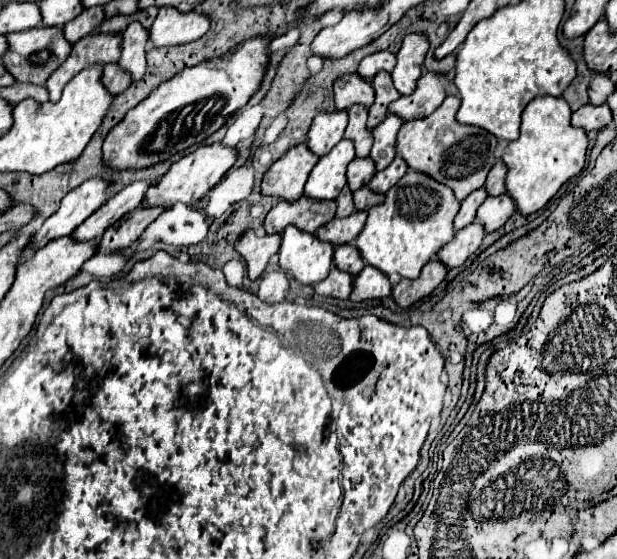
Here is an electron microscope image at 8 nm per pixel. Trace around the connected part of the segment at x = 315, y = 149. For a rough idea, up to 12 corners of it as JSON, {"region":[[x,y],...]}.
{"region":[[347,112],[317,114],[307,148],[319,158],[343,138]]}

